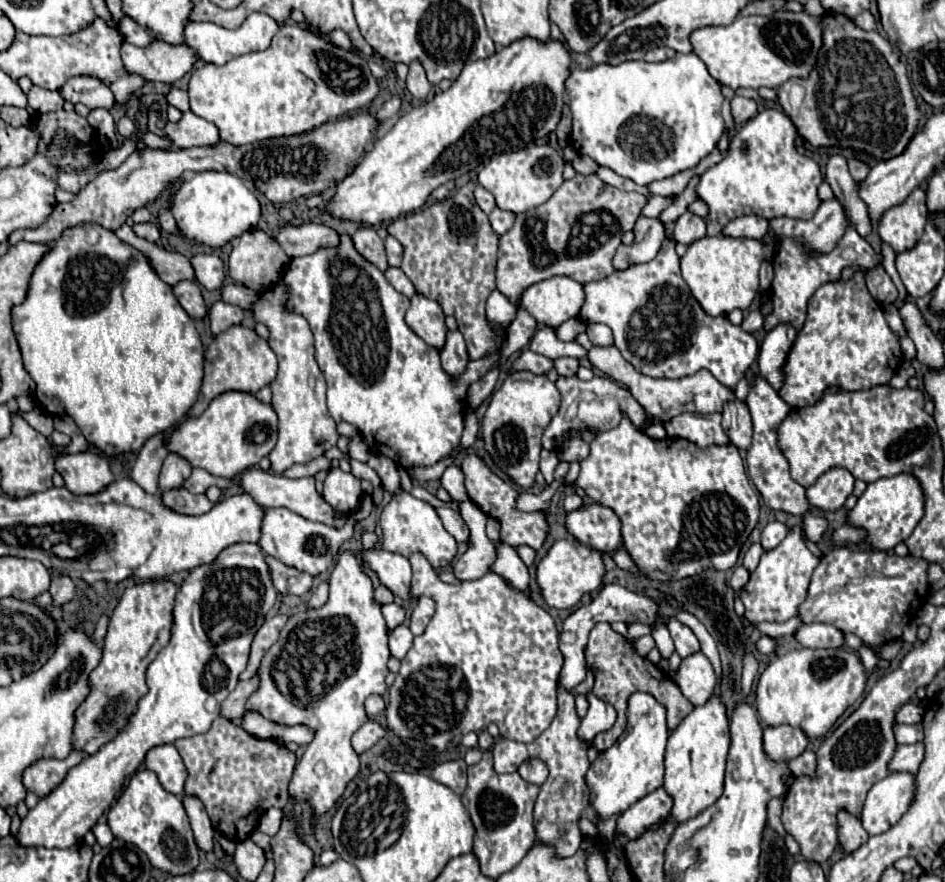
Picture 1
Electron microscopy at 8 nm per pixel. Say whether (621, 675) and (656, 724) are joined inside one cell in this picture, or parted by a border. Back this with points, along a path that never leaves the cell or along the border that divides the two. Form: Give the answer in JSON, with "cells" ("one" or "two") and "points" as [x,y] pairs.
{"cells":"two","points":[[618,739],[625,733],[626,707],[628,707],[629,698],[637,692],[653,695],[655,700],[658,700],[665,706],[666,719],[670,731]]}

